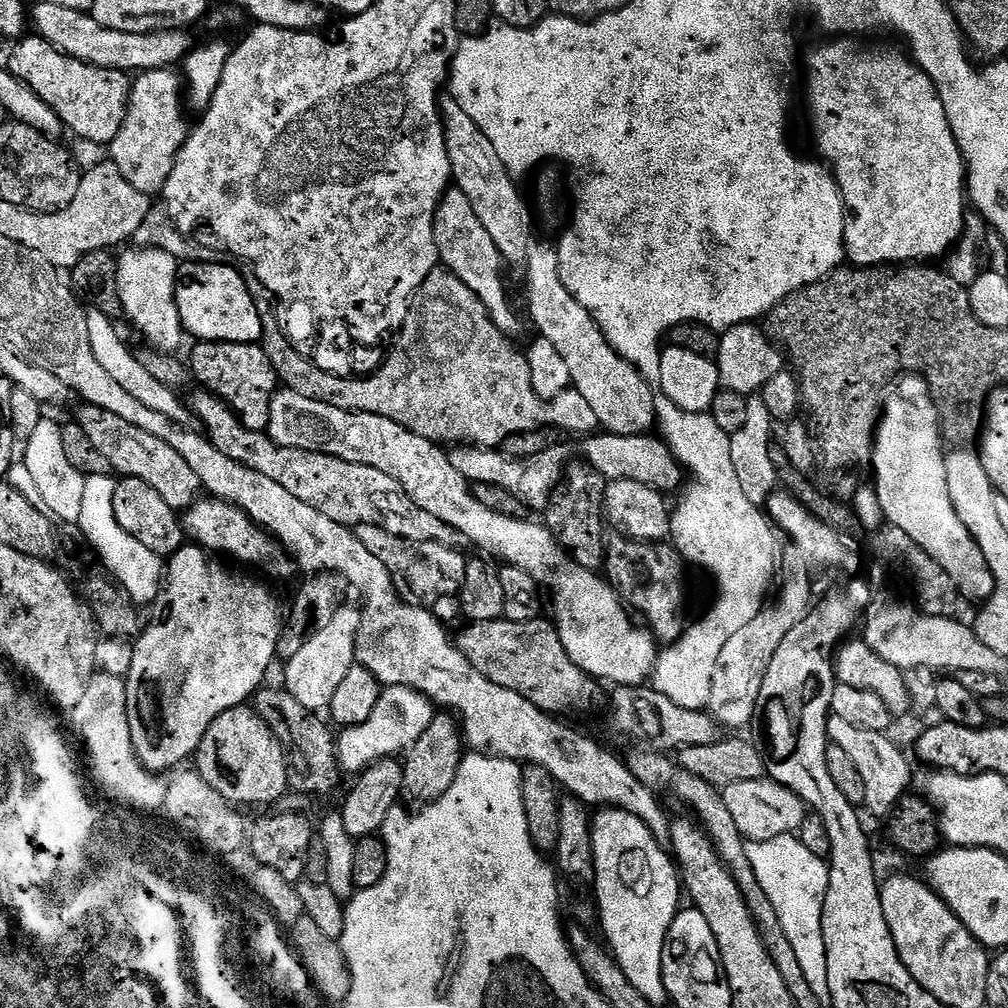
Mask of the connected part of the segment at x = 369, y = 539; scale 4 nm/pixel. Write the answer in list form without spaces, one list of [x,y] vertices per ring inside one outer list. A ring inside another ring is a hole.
[[[365,524],[355,529],[355,533],[372,554],[382,558],[382,562],[392,573],[401,581],[404,579],[408,583],[408,588],[414,595],[421,596],[421,598],[416,597],[421,601],[431,602],[437,600],[439,596],[456,596],[464,587],[468,560],[461,549],[442,546],[438,542],[413,543],[401,540],[398,536],[385,534],[378,526]]]

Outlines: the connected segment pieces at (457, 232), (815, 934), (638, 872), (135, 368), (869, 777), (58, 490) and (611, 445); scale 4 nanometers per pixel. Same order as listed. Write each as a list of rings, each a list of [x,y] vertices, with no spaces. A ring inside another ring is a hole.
[[[449,187],[440,199],[440,205],[434,214],[434,242],[438,246],[440,264],[462,278],[462,282],[466,282],[466,286],[470,286],[470,290],[478,294],[503,332],[515,333],[516,312],[508,305],[508,292],[504,289],[506,265],[500,259],[498,246],[494,246],[494,238],[490,238],[490,233],[486,226],[482,226],[478,214],[474,214],[470,198],[466,198],[460,188]]]
[[[796,834],[749,843],[748,857],[750,866],[754,866],[754,874],[758,874],[762,890],[766,890],[766,898],[770,898],[770,903],[774,905],[778,922],[782,922],[782,930],[786,930],[786,938],[790,938],[806,983],[810,985],[810,990],[814,990],[818,1002],[831,1005],[828,951],[822,934],[822,910],[828,889],[827,863],[821,857],[810,854]]]
[[[607,806],[597,812],[600,813],[592,816],[592,845],[598,928],[604,931],[603,939],[612,959],[622,974],[630,978],[630,986],[634,986],[634,990],[653,1006],[667,1005],[669,998],[662,978],[662,950],[666,934],[681,907],[682,877],[665,845],[654,838],[642,818],[634,818],[634,814],[621,808]]]
[[[95,310],[88,312],[86,326],[90,330],[90,346],[94,346],[94,358],[98,358],[98,363],[105,368],[106,374],[110,374],[110,378],[114,378],[118,386],[123,386],[131,396],[138,398],[138,402],[142,402],[150,410],[158,410],[158,414],[166,414],[166,418],[170,418],[176,424],[191,425],[194,417],[187,403],[183,399],[179,400],[181,397],[177,392],[170,390],[170,386],[162,386],[162,382],[156,381],[142,367],[136,352],[128,349],[127,342],[120,337],[119,330],[112,324],[115,324],[113,317],[107,316],[106,313]]]
[[[829,715],[828,739],[831,743],[842,746],[842,750],[846,750],[854,766],[858,766],[858,774],[862,774],[862,782],[866,786],[866,802],[863,807],[880,818],[886,818],[892,813],[897,802],[904,799],[911,789],[908,787],[912,784],[913,761],[904,757],[903,750],[890,737],[891,735],[883,732],[850,726],[850,722],[844,721],[843,718]]]
[[[45,418],[38,422],[34,434],[23,445],[24,464],[28,467],[28,476],[32,479],[32,484],[36,487],[39,503],[61,525],[79,525],[80,515],[82,514],[82,494],[86,490],[85,475],[83,472],[74,470],[70,466],[70,461],[66,459],[66,449],[62,446],[61,425],[55,424],[51,418]]]
[[[607,432],[591,435],[585,439],[587,441],[582,448],[586,456],[585,461],[609,481],[640,482],[665,494],[671,494],[677,487],[678,490],[683,485],[684,470],[663,439],[651,436],[614,435]]]

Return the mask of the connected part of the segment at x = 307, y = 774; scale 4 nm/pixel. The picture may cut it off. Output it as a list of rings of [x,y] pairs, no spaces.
[[[261,687],[254,697],[256,712],[272,726],[272,731],[286,742],[288,757],[288,786],[293,793],[332,792],[342,777],[340,762],[336,758],[336,736],[333,729],[320,721],[315,712],[306,710],[298,698],[291,696],[283,687]]]

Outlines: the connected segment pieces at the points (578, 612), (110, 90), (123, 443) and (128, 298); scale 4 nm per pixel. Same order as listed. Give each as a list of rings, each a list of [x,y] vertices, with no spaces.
[[[287,390],[277,391],[272,397],[266,431],[280,448],[330,454],[390,474],[422,510],[466,534],[469,545],[477,544],[484,551],[481,553],[529,572],[541,589],[552,595],[551,615],[566,654],[589,676],[600,682],[609,680],[612,686],[640,686],[651,677],[658,659],[658,641],[647,627],[639,628],[628,617],[629,609],[619,591],[603,575],[573,560],[544,522],[519,520],[487,508],[472,493],[475,491],[468,480],[454,470],[451,455],[441,445],[406,430],[390,418],[338,410],[338,406],[326,406],[326,402],[314,402],[314,398],[302,398],[302,394]]]
[[[35,34],[25,35],[11,45],[7,71],[14,74],[42,102],[46,102],[60,118],[60,123],[76,136],[92,144],[111,145],[113,138],[122,130],[126,118],[128,99],[132,93],[129,73],[87,64],[78,58],[62,54],[50,42]]]
[[[81,403],[74,416],[75,423],[82,426],[82,431],[90,438],[90,443],[110,462],[113,473],[117,477],[142,478],[162,499],[174,509],[187,510],[201,499],[202,489],[198,474],[186,463],[186,458],[174,450],[162,438],[154,438],[154,434],[146,434],[146,430],[138,430],[131,422],[118,418],[118,414],[110,414],[110,410],[102,410],[93,404]]]
[[[128,246],[119,253],[116,262],[116,289],[123,315],[128,315],[129,322],[148,339],[145,341],[151,347],[162,352],[175,353],[176,347],[186,340],[176,301],[177,275],[178,261],[161,248]]]

